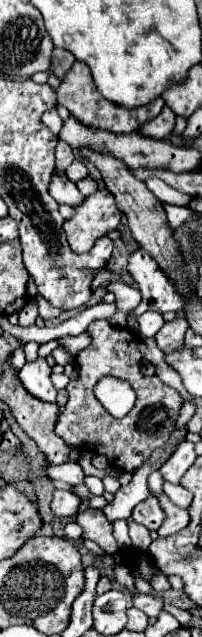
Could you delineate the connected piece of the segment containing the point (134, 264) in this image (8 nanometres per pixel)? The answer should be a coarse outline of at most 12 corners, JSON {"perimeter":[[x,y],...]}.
{"perimeter":[[144,249],[128,257],[128,271],[140,285],[144,311],[184,315],[186,299],[172,287]]}

